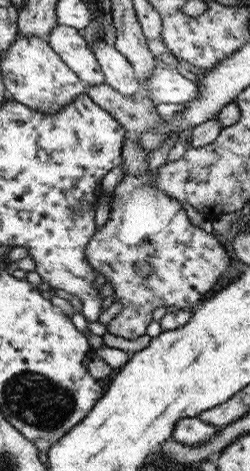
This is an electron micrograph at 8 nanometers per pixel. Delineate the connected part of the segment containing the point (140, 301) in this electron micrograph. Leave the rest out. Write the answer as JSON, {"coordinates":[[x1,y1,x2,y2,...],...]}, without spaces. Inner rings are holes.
{"coordinates":[[130,134,126,137,122,155,123,179,113,191,115,199,111,199,109,218,103,226,97,227,86,245,85,253,87,262,94,271,102,273,106,282,113,284,113,296,109,301,123,304,117,317,103,326,101,331,109,331,113,335,132,340,147,333,147,326,152,321,156,307,196,307,201,299,205,299,205,293,209,293,223,273,228,271,230,259,227,250,213,232,207,233,199,225,192,224,183,206,152,185,157,173,147,172,149,156,136,143,136,136]]}

